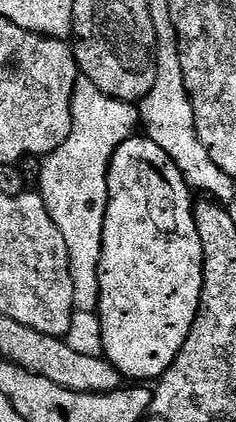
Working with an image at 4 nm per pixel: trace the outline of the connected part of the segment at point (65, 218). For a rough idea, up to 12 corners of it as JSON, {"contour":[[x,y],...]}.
{"contour":[[77,77],[38,193],[66,240],[76,310],[100,305],[114,152],[131,102]]}

